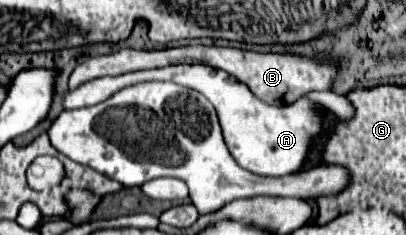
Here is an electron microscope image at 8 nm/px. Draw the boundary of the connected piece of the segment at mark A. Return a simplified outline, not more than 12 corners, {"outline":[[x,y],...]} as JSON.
{"outline":[[206,64],[100,76],[64,108],[100,104],[124,86],[172,80],[218,112],[234,160],[258,176],[304,166],[326,108],[272,106]]}

